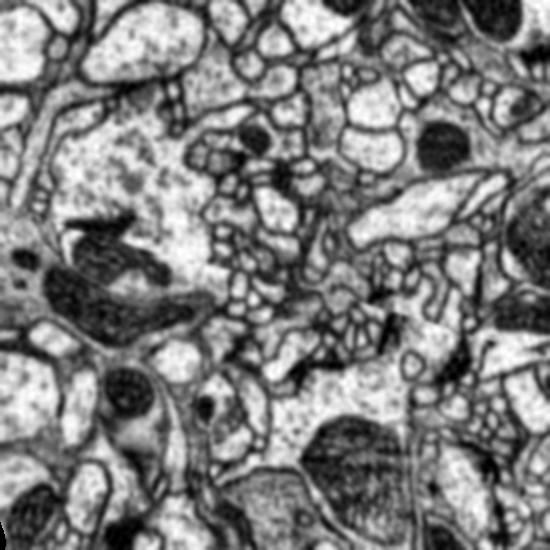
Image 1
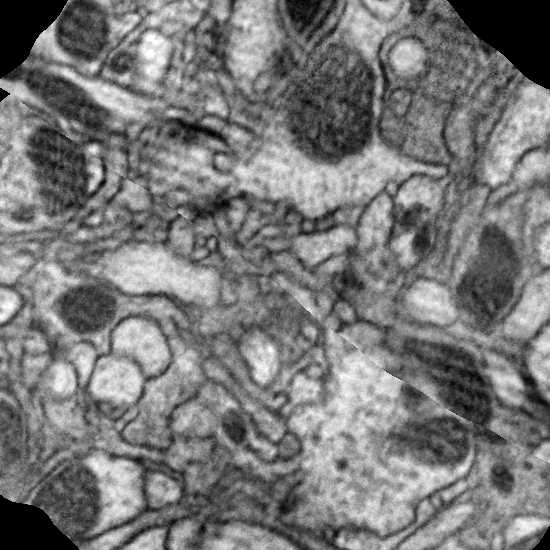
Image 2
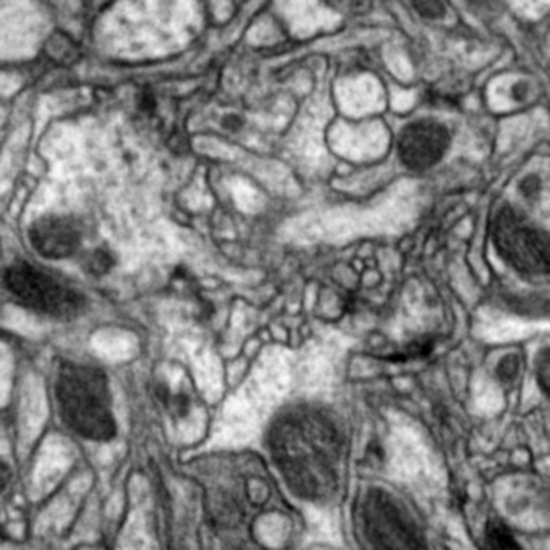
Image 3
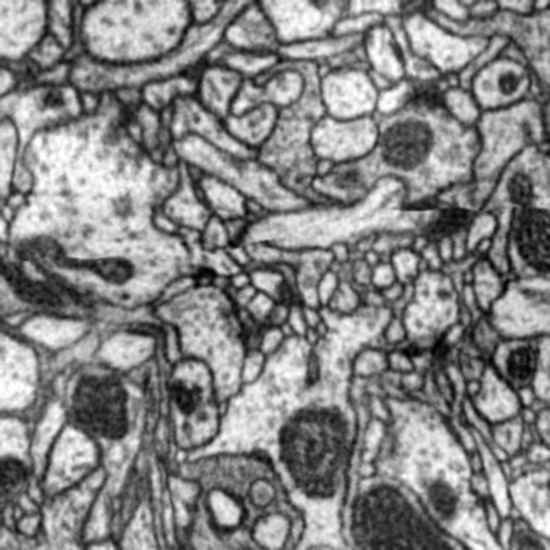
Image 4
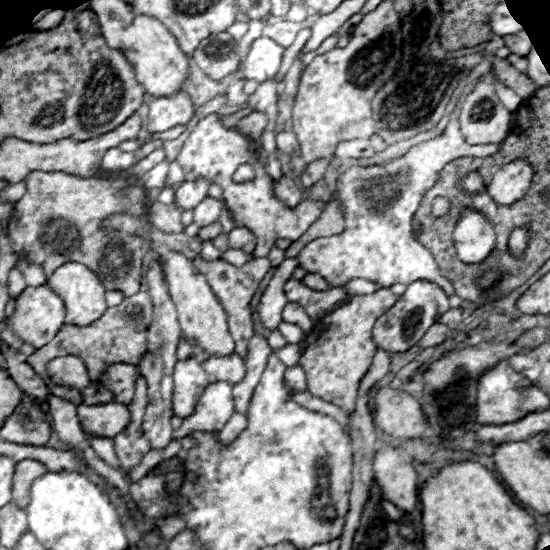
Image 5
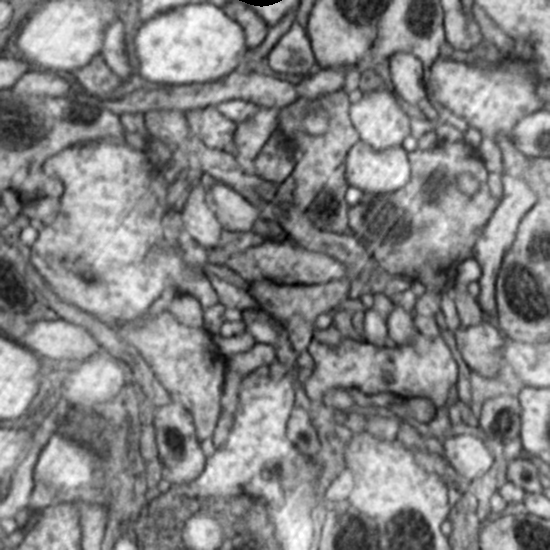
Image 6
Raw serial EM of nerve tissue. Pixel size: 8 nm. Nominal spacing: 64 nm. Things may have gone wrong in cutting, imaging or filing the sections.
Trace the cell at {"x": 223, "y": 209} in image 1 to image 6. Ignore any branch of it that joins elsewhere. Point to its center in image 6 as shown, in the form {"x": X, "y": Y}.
{"x": 201, "y": 225}

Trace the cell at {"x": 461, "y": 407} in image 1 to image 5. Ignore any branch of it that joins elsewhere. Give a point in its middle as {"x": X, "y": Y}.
{"x": 289, "y": 142}

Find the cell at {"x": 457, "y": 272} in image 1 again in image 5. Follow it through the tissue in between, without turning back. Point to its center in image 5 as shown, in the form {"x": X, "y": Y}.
{"x": 164, "y": 113}

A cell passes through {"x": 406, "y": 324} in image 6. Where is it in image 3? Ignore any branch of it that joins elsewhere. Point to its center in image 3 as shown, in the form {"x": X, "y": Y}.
{"x": 390, "y": 261}

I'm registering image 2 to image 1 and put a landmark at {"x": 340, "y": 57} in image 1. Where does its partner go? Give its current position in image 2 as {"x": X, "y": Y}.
{"x": 119, "y": 438}

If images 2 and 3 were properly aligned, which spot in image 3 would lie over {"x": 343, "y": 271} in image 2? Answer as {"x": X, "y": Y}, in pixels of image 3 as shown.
{"x": 208, "y": 317}

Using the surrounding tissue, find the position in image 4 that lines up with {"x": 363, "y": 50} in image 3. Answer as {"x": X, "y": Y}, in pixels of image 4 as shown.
{"x": 355, "y": 52}

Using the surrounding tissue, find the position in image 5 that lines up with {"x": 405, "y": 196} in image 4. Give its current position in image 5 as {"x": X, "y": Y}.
{"x": 105, "y": 208}

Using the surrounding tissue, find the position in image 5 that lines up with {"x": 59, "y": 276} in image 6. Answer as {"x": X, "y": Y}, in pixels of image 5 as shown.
{"x": 338, "y": 503}

